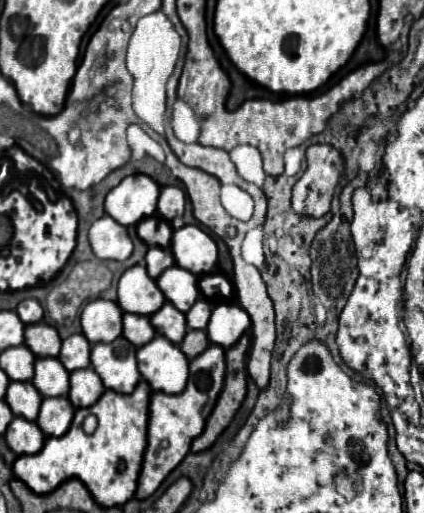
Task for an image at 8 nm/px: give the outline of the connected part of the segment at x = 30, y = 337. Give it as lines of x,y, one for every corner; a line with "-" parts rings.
45,322
25,326
25,344
33,350
35,356
57,356
61,350
61,338
57,330

